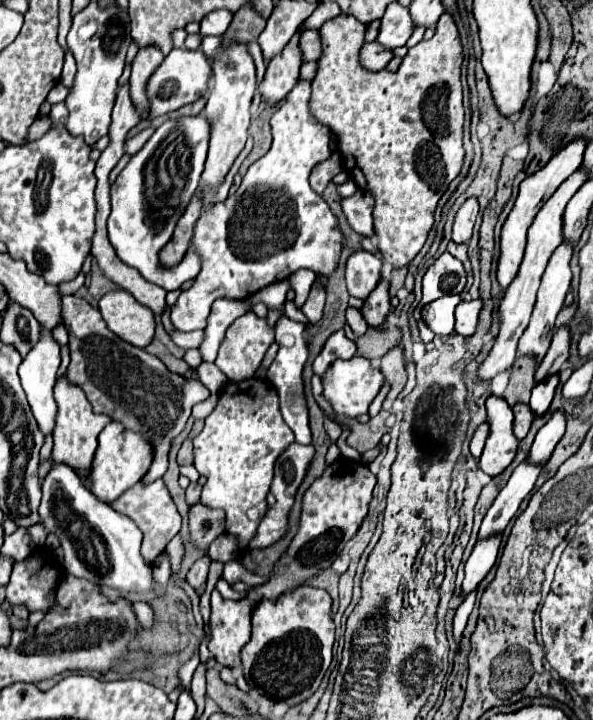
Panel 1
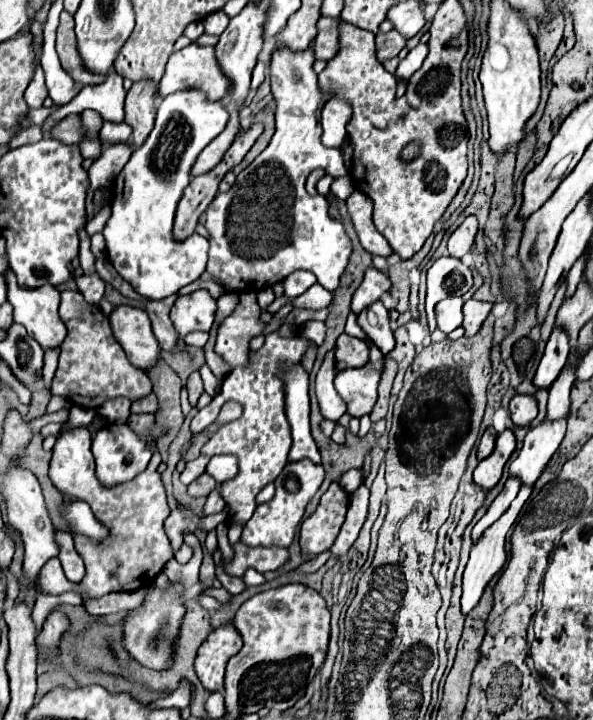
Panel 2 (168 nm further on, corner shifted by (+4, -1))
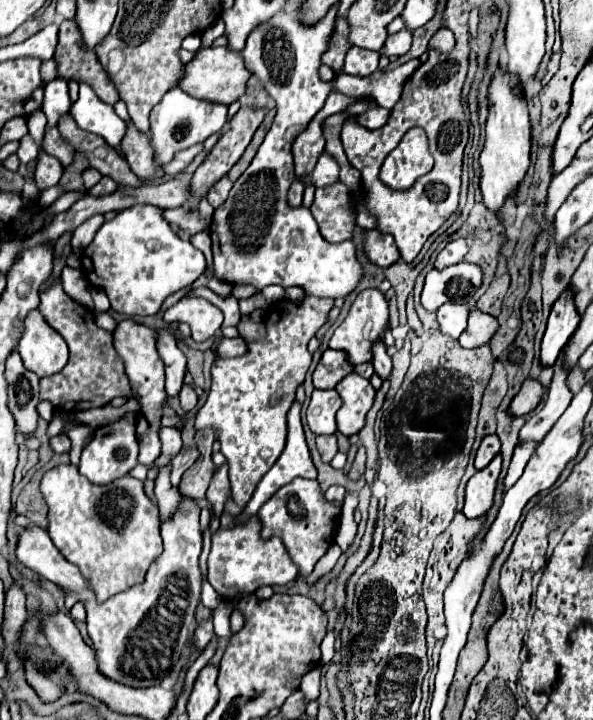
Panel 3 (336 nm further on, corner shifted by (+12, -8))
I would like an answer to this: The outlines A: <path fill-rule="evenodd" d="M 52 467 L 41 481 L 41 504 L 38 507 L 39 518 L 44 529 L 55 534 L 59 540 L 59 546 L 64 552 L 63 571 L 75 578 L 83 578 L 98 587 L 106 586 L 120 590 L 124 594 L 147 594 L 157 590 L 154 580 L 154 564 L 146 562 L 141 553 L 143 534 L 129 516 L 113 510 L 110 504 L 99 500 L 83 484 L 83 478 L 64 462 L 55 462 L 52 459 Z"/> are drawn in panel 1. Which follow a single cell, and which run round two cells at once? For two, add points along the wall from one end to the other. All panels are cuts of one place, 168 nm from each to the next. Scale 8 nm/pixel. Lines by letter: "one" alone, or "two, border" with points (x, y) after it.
A: one

